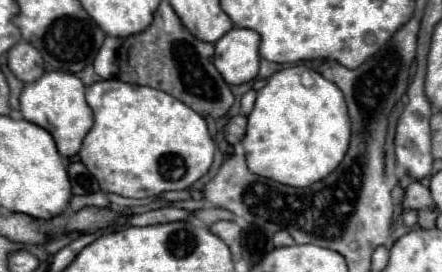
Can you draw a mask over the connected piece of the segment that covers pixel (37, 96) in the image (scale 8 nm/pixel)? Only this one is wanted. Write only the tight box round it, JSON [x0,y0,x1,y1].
[21,72,93,158]

